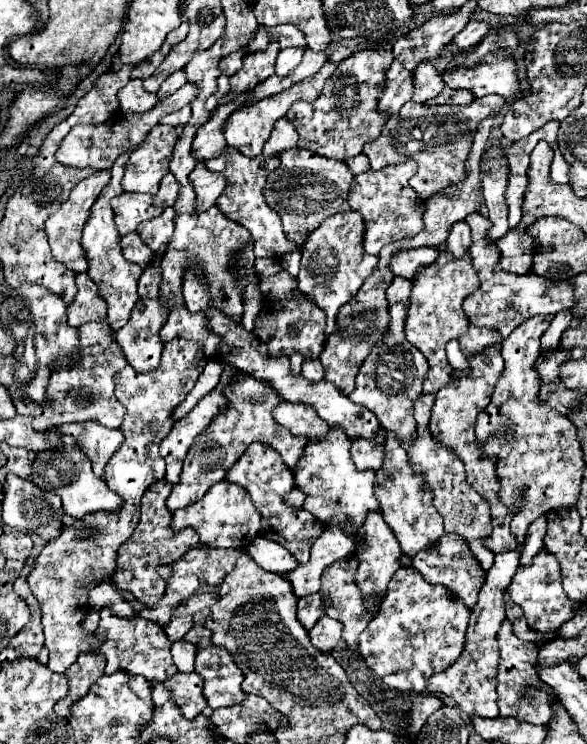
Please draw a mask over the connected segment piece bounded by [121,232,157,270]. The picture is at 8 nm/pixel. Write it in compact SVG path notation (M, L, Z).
M131 232L131 234L123 236L121 238L121 248L123 248L123 256L129 262L139 264L143 270L145 270L145 266L149 266L149 262L153 262L153 258L157 258L155 252L147 244L143 244L143 240L139 238L137 232Z

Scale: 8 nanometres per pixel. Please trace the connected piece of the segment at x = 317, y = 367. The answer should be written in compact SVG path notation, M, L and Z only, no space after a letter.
M317 358L315 360L305 360L301 376L305 380L309 380L309 382L321 382L323 380L323 366L321 366L321 362Z

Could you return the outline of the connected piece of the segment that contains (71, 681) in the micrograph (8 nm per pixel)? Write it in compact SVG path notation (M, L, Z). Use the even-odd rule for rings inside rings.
M91 652L79 654L77 662L69 666L69 670L65 670L69 692L63 700L55 704L55 712L63 718L69 716L71 714L69 706L87 694L89 686L103 676L103 668L105 668L105 660L101 656L93 656Z

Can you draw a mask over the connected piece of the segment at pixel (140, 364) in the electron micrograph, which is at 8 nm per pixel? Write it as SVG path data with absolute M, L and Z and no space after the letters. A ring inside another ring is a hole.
M139 300L135 308L131 310L129 322L115 332L115 342L121 346L129 366L133 366L137 372L149 372L159 366L163 342L159 340L159 330L165 322L165 308L159 304L159 300Z

